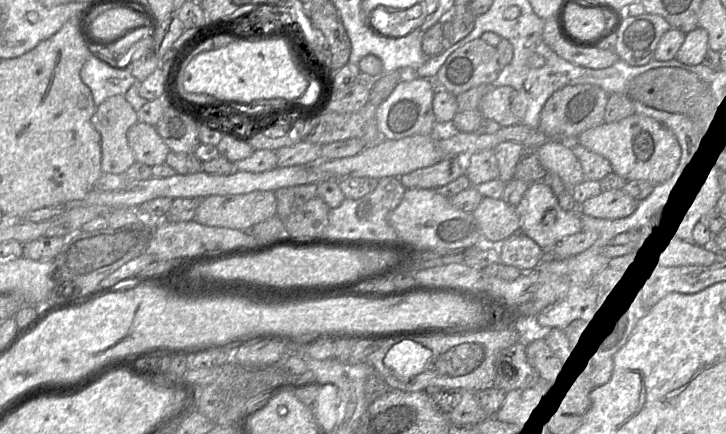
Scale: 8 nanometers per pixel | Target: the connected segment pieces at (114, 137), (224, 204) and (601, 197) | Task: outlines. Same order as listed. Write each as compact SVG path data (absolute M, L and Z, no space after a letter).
M124 95L109 97L96 108L92 123L101 137L102 173L124 174L135 162L127 133L137 122L137 112Z
M273 191L211 195L201 199L193 220L208 226L245 230L276 215Z
M602 191L598 195L578 204L578 211L594 218L613 220L629 216L639 201L621 191Z

